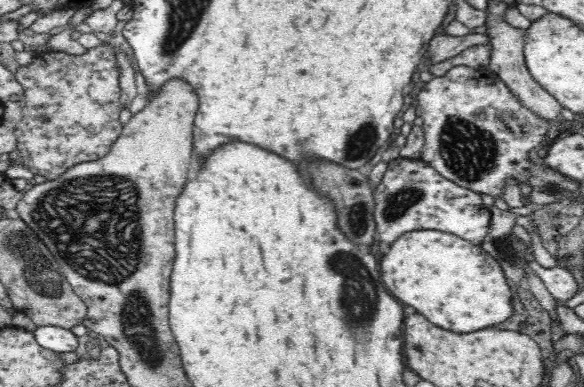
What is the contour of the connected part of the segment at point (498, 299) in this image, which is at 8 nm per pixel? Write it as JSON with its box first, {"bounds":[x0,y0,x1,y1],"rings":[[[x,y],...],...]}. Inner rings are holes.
{"bounds":[379,230,514,333],"rings":[[[419,230],[401,235],[390,246],[379,261],[382,282],[388,292],[415,307],[431,323],[455,333],[469,333],[513,315],[514,291],[507,287],[499,262],[480,245],[443,231]]]}

